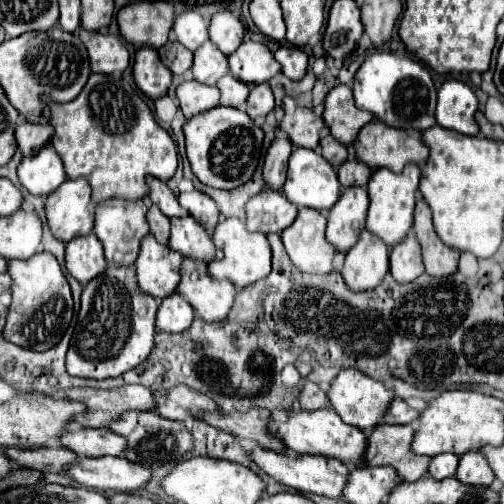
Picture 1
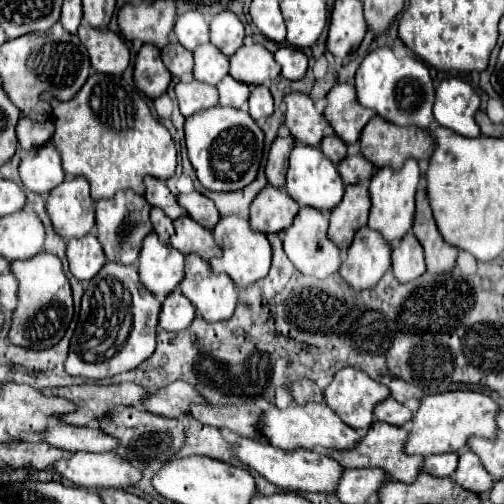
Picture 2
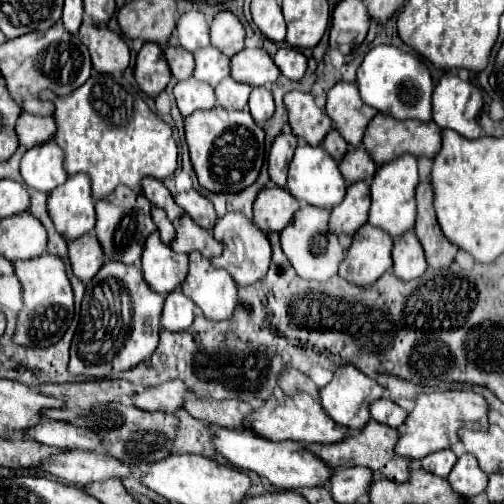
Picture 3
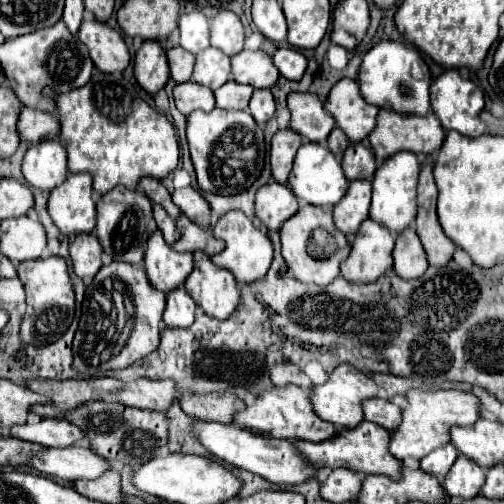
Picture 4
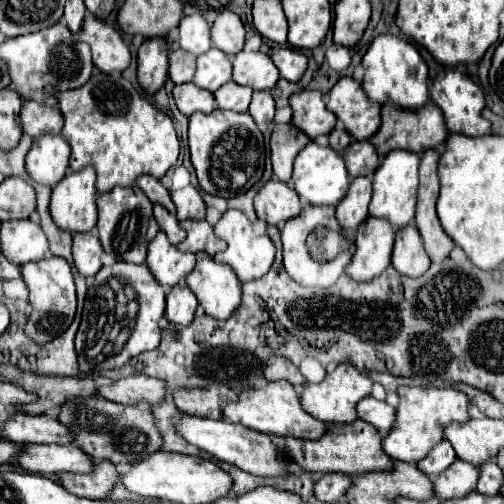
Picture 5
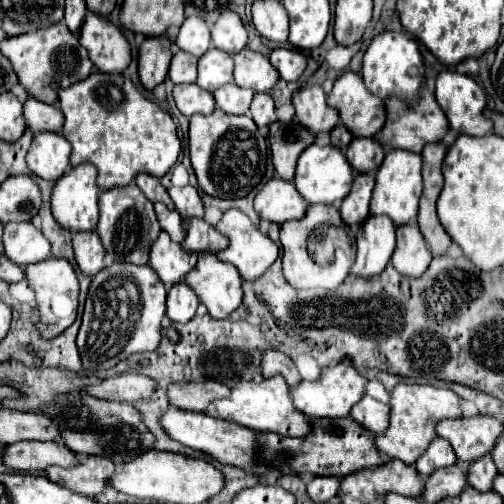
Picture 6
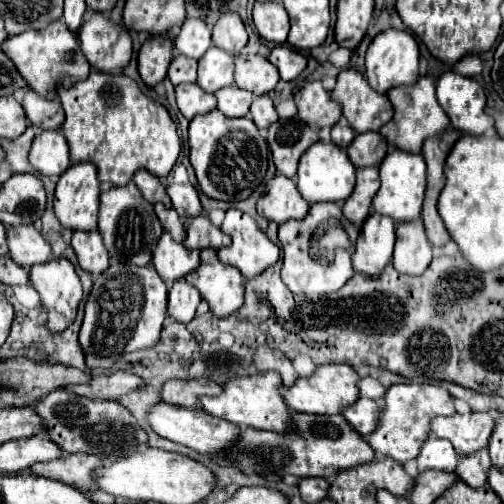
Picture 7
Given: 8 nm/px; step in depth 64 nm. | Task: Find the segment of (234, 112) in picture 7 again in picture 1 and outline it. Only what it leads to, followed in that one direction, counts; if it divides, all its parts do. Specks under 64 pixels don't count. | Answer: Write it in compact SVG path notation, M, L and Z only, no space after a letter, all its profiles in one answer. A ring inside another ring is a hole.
M226 74L226 76L222 76L222 80L216 86L222 92L222 100L220 100L222 106L236 106L236 108L244 110L246 98L248 98L248 92L250 92L248 84L244 84L244 82L236 80L234 76Z

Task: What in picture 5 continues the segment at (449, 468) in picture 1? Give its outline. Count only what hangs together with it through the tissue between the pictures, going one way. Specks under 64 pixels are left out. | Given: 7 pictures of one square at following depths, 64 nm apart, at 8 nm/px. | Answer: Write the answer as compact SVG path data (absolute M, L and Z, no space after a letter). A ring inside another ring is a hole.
M448 440L436 444L436 448L432 448L432 452L418 462L418 468L430 476L430 478L436 478L440 472L444 472L452 462L456 460L456 452L452 448L452 444Z

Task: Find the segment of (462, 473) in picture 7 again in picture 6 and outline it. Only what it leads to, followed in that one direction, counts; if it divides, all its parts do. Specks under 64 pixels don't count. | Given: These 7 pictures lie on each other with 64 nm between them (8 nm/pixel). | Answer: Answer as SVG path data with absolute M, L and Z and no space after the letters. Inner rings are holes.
M484 456L480 460L476 460L476 464L468 466L468 480L470 486L474 486L480 492L488 492L492 490L492 482L498 476L498 470L492 462L492 456Z

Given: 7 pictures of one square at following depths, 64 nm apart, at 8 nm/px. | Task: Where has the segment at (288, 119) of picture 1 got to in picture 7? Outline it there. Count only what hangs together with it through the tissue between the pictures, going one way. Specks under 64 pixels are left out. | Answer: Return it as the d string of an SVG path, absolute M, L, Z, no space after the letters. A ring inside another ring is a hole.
M320 80L308 82L304 88L300 88L294 94L294 100L298 106L298 118L314 128L334 126L342 116L342 108L322 88Z

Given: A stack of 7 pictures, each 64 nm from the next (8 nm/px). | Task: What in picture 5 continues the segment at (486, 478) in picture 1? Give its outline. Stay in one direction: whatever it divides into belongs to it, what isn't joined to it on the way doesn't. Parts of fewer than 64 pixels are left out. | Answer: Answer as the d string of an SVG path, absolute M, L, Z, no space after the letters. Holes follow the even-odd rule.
M460 458L454 460L454 464L440 474L440 478L434 482L434 490L438 498L464 498L470 492L476 490L480 472L474 464L468 464Z

